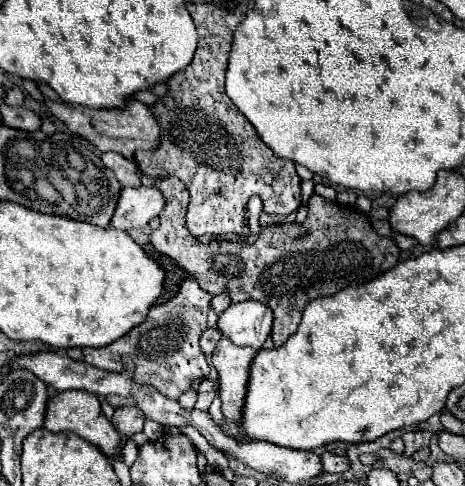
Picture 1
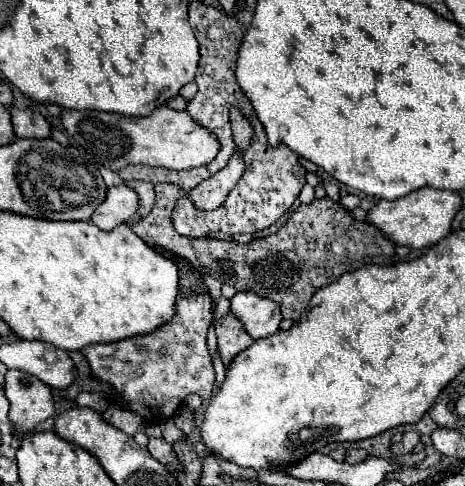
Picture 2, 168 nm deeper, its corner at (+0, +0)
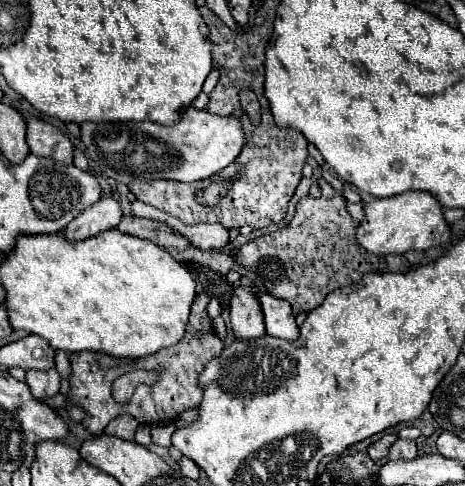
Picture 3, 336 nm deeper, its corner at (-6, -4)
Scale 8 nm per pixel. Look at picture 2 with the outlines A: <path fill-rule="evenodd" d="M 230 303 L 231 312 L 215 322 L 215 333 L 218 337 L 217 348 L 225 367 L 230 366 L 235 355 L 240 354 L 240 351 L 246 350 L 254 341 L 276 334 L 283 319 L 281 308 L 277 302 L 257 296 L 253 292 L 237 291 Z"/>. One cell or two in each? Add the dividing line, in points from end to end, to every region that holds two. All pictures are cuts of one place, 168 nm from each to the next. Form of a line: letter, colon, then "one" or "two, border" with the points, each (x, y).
A: two, border (231, 312), (240, 322), (243, 329), (254, 340)

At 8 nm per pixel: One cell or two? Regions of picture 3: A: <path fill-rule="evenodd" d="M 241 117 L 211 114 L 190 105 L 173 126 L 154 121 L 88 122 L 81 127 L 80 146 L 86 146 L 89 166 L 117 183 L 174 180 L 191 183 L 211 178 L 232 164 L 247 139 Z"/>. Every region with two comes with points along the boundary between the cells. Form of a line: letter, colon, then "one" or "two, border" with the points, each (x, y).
A: one

